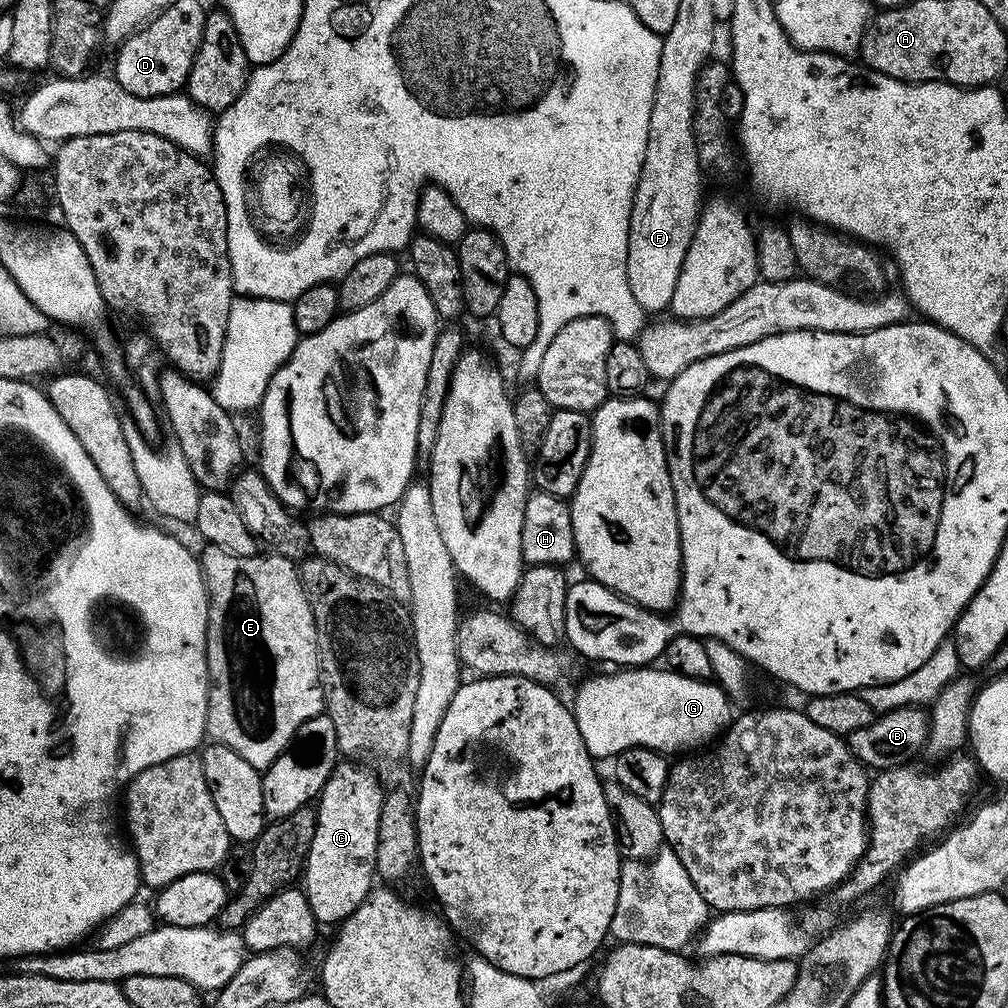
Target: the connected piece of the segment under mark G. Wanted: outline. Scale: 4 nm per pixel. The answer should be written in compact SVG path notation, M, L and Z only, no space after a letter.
M664 666L604 671L608 672L590 677L577 690L576 704L574 703L574 715L578 730L582 734L582 742L586 742L586 750L593 758L615 758L628 748L653 748L655 752L665 754L684 754L689 750L700 750L709 742L715 741L734 719L732 704L728 701L731 700L729 693L712 680L686 678Z

